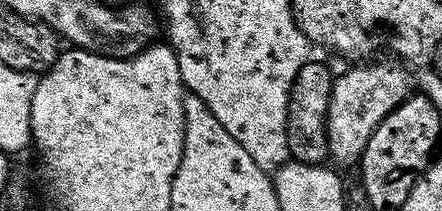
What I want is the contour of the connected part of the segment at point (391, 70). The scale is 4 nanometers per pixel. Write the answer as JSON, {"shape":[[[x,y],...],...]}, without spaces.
{"shape":[[[370,60],[365,64],[354,64],[351,70],[340,73],[334,79],[330,93],[326,131],[328,132],[329,161],[342,166],[357,167],[362,161],[362,153],[372,136],[372,132],[406,98],[410,97],[410,74],[398,60],[378,62]]]}

